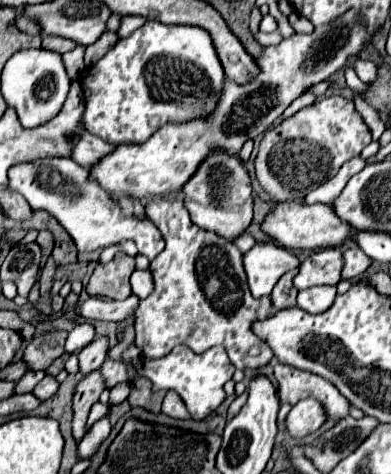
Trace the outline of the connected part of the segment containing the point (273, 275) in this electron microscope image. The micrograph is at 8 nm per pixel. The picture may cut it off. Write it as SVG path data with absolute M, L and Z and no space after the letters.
M256 241L254 247L244 253L242 261L254 297L270 295L280 275L300 265L292 251L276 245L274 241Z

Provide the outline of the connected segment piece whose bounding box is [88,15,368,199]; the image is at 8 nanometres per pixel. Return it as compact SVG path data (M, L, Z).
M346 15L346 19L342 19L342 23L334 23L334 27L316 27L316 31L312 35L300 35L296 33L290 39L284 39L280 45L276 47L264 47L264 55L256 57L260 63L260 75L256 79L252 79L246 85L238 85L234 81L226 81L224 87L224 95L222 95L222 103L218 105L218 111L214 111L214 115L210 119L198 119L198 121L190 121L190 123L168 123L164 127L160 127L146 143L142 145L118 145L112 153L104 155L98 163L90 165L90 181L96 181L112 199L120 199L120 197L132 197L132 199L142 199L142 197L160 197L172 191L180 191L182 185L186 183L186 179L190 179L190 175L198 169L198 163L212 151L212 149L226 149L226 151L240 151L244 141L248 137L256 137L260 133L264 133L276 119L280 119L282 111L296 99L300 97L306 87L310 87L310 83L320 83L324 79L328 79L332 73L340 71L342 65L346 63L348 55L358 55L364 45L368 43L364 27L354 23L354 15Z

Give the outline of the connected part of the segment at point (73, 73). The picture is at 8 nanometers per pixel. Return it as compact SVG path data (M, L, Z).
M78 45L74 51L68 51L62 55L62 61L66 65L66 71L71 80L77 80L84 73L84 47Z

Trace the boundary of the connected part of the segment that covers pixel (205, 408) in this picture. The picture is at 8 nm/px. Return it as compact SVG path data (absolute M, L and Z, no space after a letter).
M130 345L128 351L124 353L122 361L112 361L108 357L104 361L104 365L100 367L108 389L112 389L112 385L116 385L120 381L128 381L128 371L126 371L128 363L132 363L140 375L144 375L152 381L154 391L174 389L182 397L182 401L186 403L186 407L194 419L204 419L210 411L214 411L226 399L226 393L222 387L228 379L232 379L234 371L236 371L236 367L230 363L230 359L228 359L226 351L222 351L222 347L212 347L204 353L194 353L190 347L182 345L182 347L174 347L174 351L170 351L162 359L146 359L136 349L136 345Z

